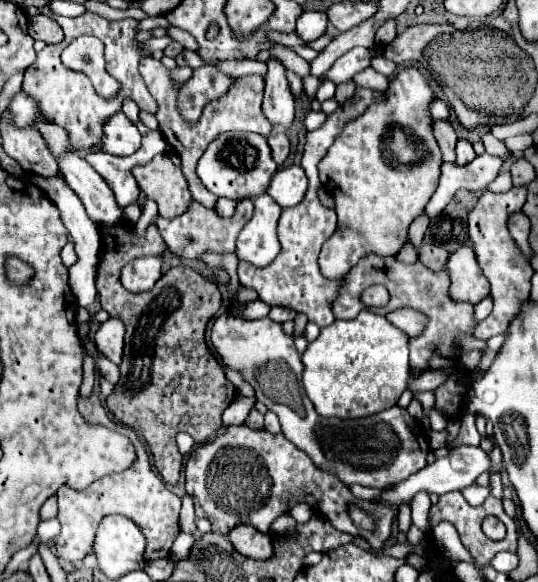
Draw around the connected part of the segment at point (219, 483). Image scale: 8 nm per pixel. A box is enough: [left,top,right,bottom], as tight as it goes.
[185,425,397,549]

